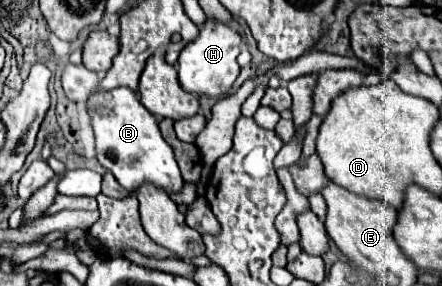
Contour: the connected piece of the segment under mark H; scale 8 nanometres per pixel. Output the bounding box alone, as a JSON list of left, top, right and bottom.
[179,19,241,97]

